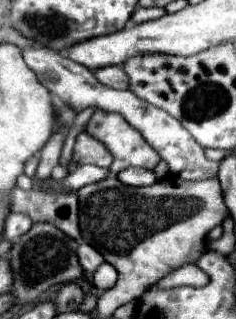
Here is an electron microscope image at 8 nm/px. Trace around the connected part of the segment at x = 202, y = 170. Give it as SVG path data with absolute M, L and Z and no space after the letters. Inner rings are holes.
M33 47L29 51L23 51L23 57L25 57L25 63L35 71L37 79L53 95L57 95L65 105L69 105L73 111L79 113L87 107L93 107L93 109L121 113L125 117L125 121L131 123L131 127L135 127L143 135L143 139L159 153L159 157L163 161L167 161L171 173L179 175L181 179L213 179L213 177L217 177L219 165L215 161L205 159L203 147L191 137L191 133L175 117L171 117L163 109L157 109L155 105L145 103L143 99L133 95L129 89L117 91L113 87L105 87L103 83L99 83L95 79L95 75L85 65L71 61L69 57L65 57L63 53L57 53L53 49ZM85 103L91 103L91 105L85 105Z

